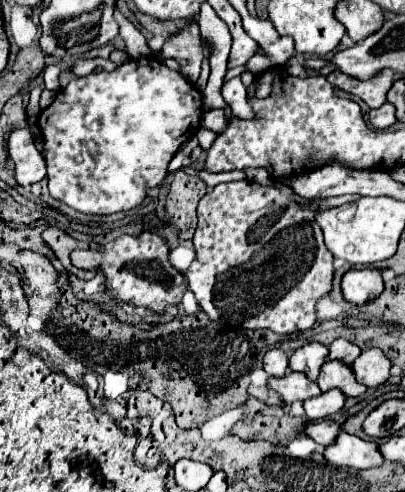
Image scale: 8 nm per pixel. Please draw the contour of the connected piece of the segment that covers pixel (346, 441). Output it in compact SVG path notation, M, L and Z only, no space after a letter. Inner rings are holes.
M340 432L334 444L324 448L324 458L334 466L350 468L376 468L384 464L384 458L374 442L362 440L358 436Z

